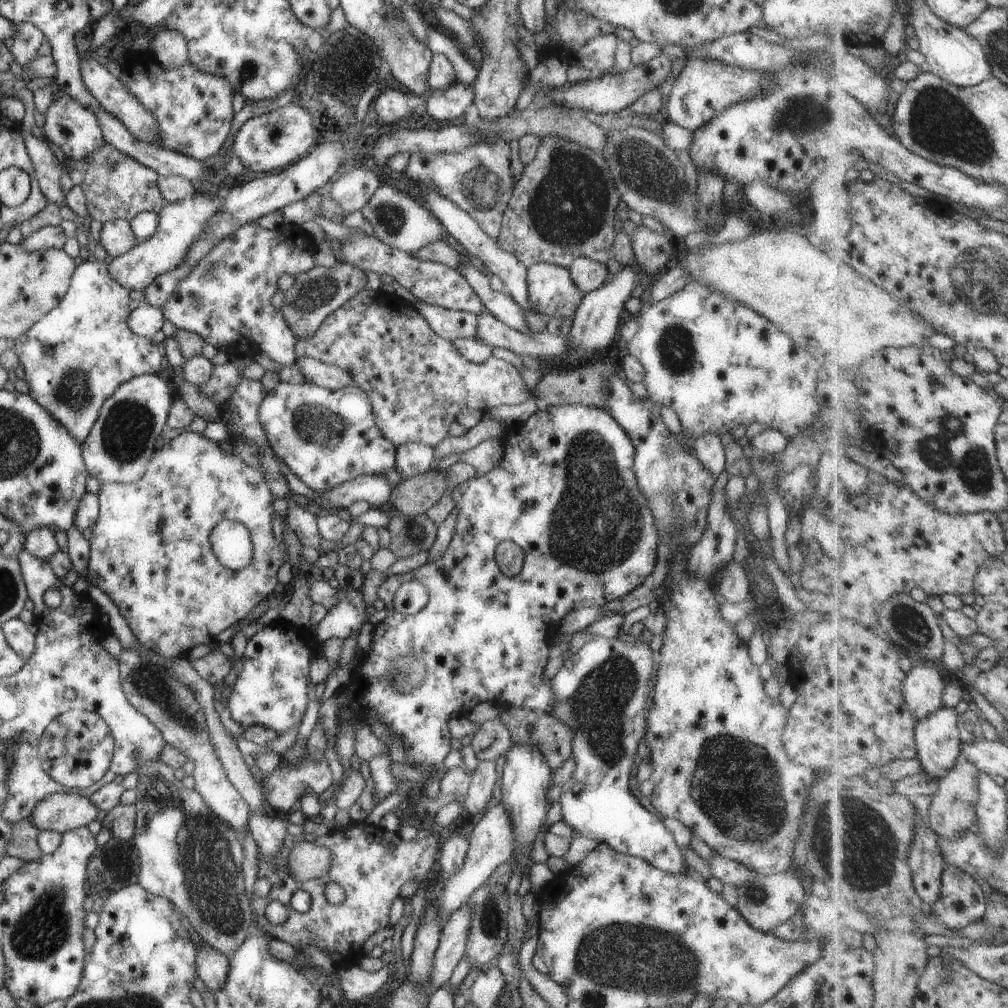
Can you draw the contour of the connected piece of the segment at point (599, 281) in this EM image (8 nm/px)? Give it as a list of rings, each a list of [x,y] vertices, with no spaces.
[[[577,257],[567,268],[572,283],[583,294],[601,286],[607,278],[605,263],[587,257]]]

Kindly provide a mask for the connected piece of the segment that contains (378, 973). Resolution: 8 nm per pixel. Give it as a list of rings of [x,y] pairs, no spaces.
[[[350,964],[345,969],[337,969],[341,990],[346,993],[348,1001],[355,1001],[362,996],[373,994],[376,990],[389,986],[395,979],[390,964],[384,964],[379,970],[367,972],[361,970],[357,964]]]

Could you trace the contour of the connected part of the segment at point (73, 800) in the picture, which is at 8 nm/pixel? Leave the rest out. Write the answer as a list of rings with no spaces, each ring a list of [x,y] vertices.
[[[53,793],[32,806],[26,818],[39,831],[64,833],[74,828],[85,827],[96,818],[97,811],[98,808],[88,797]]]

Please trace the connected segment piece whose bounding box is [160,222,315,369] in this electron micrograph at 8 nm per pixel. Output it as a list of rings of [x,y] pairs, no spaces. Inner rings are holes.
[[[256,222],[243,224],[235,232],[223,237],[190,270],[190,273],[175,286],[175,290],[160,308],[164,320],[168,320],[176,329],[184,329],[198,334],[205,344],[231,346],[241,338],[255,342],[259,352],[275,362],[276,368],[293,365],[296,359],[294,346],[296,338],[285,319],[269,303],[269,298],[277,290],[277,278],[281,274],[299,274],[313,267],[315,246],[304,230],[293,223],[281,223],[275,230],[267,230]],[[195,298],[201,300],[201,306],[195,306]]]

